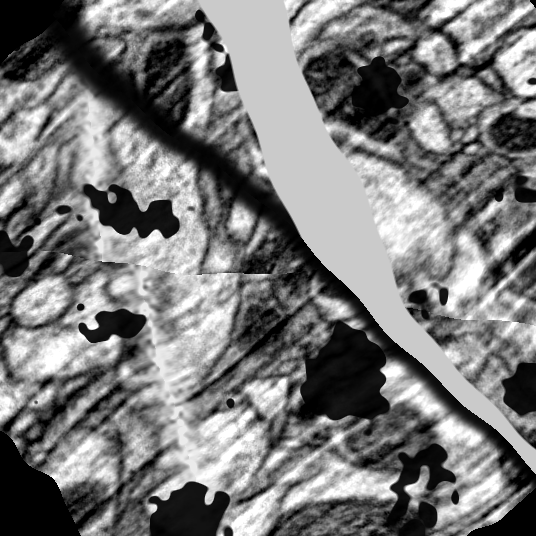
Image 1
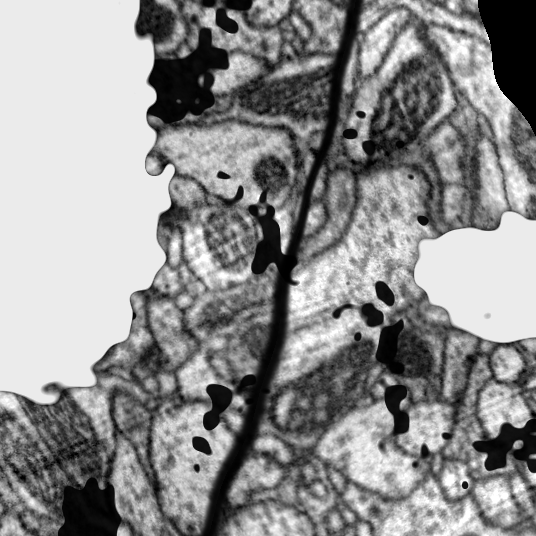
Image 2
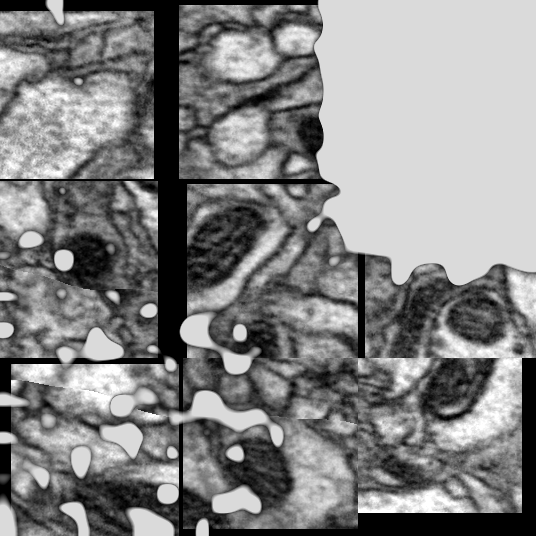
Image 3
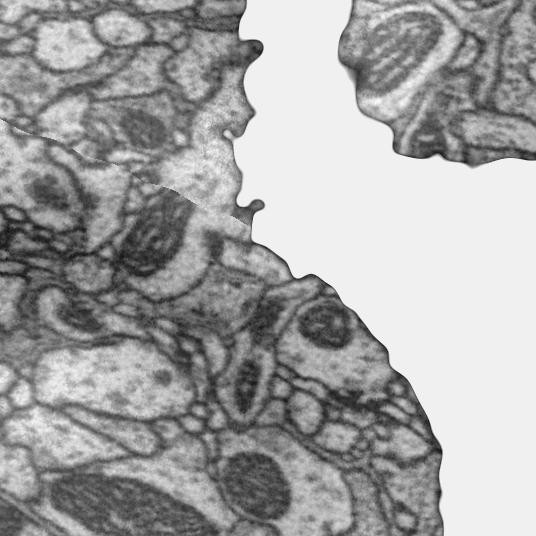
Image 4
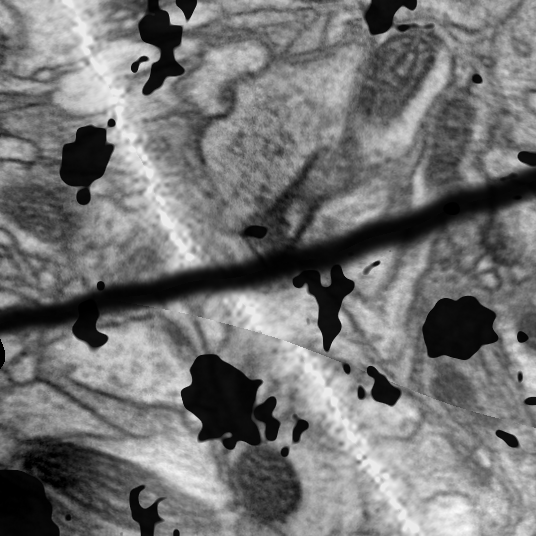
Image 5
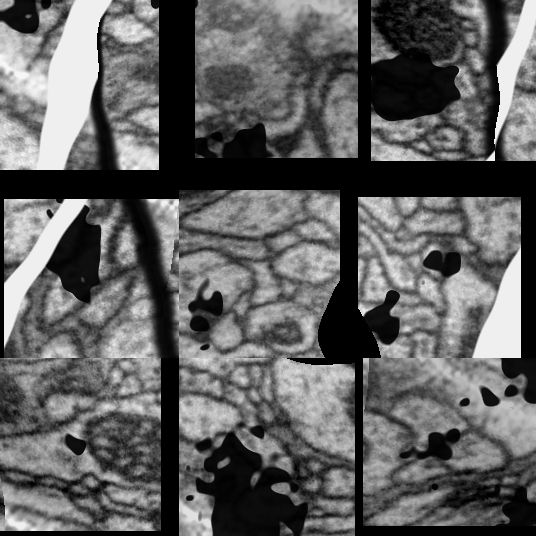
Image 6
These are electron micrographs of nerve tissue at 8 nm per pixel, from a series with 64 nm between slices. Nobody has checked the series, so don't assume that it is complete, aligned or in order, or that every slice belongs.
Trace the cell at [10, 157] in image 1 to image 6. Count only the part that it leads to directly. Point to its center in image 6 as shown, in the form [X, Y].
[408, 509]

